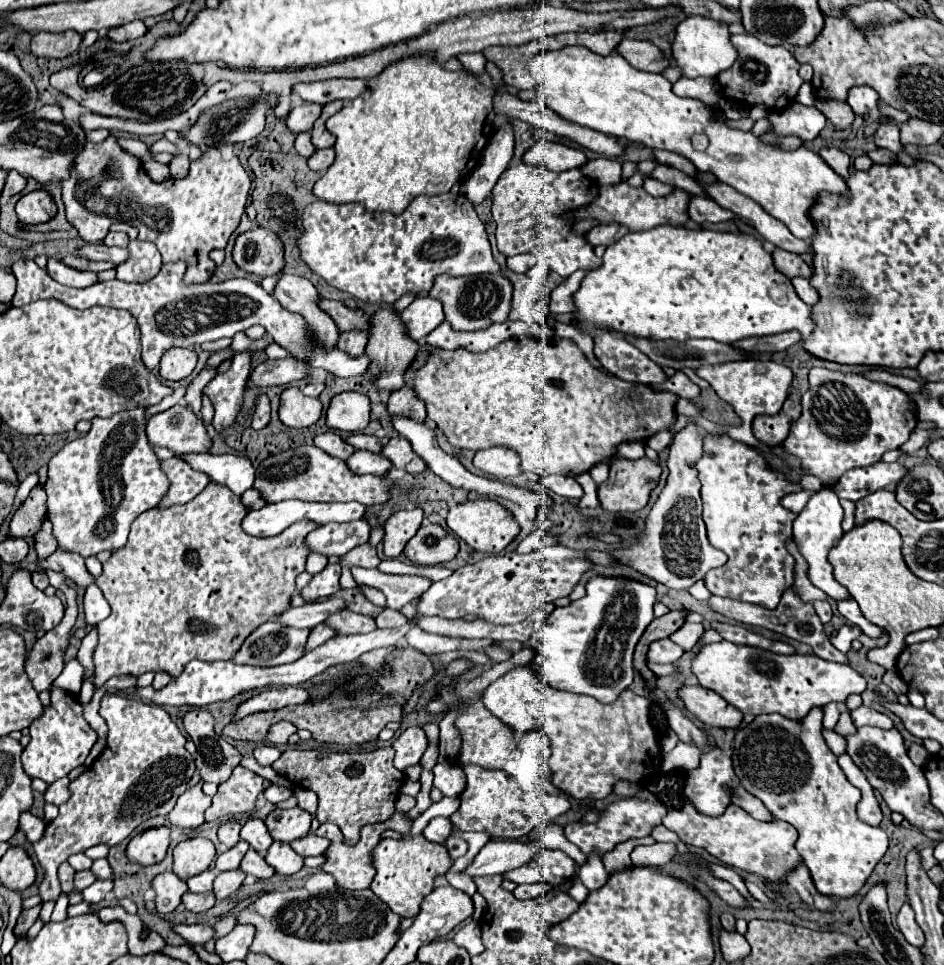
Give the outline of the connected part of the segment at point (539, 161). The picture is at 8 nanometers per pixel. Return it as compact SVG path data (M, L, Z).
M540 139L536 141L524 155L522 163L528 165L544 165L550 171L568 171L586 163L586 155L580 149Z

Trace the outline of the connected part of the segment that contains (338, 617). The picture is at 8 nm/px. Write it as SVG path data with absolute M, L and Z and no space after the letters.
M338 611L336 615L330 615L324 625L336 631L336 635L350 635L350 633L366 633L376 629L376 621L366 615L358 615L352 611Z

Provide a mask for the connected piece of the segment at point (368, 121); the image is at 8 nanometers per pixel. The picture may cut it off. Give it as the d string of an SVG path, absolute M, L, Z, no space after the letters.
M428 55L408 57L408 59L402 59L402 63L390 65L388 69L384 69L378 77L374 77L370 81L370 89L364 95L360 95L352 103L344 105L342 111L338 111L336 115L332 115L328 119L326 127L328 127L330 133L336 135L336 145L334 145L336 159L334 159L332 167L328 167L328 171L314 183L312 193L318 199L328 201L328 203L336 203L336 205L362 203L366 211L388 211L388 213L394 213L394 215L400 215L412 203L412 199L416 199L418 195L442 195L442 193L448 193L452 189L452 185L460 183L460 179L464 179L464 175L468 175L480 163L480 155L482 155L482 151L484 151L484 147L488 143L488 135L492 135L494 119L496 119L496 115L492 111L492 93L494 93L494 89L482 85L482 81L478 77L474 77L474 75L470 75L466 71L462 71L462 73L446 71L438 63L428 59Z

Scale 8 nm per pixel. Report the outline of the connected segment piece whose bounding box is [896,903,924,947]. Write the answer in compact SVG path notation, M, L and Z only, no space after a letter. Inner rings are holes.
M904 903L902 905L896 921L898 921L898 929L902 931L902 935L906 937L908 943L912 943L916 947L922 947L924 945L924 933L920 931L920 925L916 923L916 915L914 915L910 903Z

